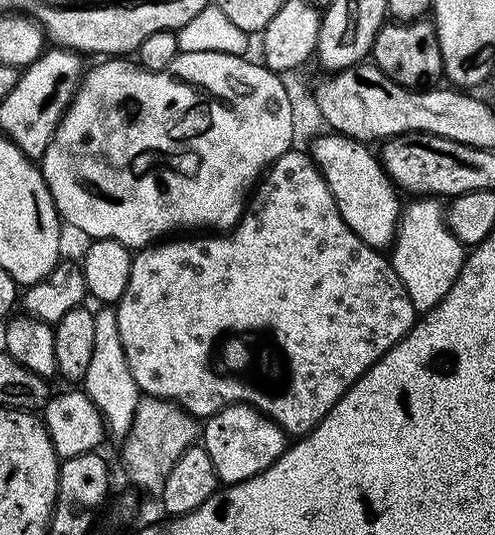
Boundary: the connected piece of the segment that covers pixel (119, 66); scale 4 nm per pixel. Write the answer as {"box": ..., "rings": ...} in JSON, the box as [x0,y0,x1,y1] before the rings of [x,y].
{"box":[42,52,293,250],"rings":[[[181,52],[166,66],[166,70],[151,72],[141,68],[139,63],[128,58],[108,58],[97,68],[89,67],[76,89],[76,97],[60,119],[58,130],[46,146],[46,154],[42,158],[44,181],[52,195],[56,211],[61,221],[70,226],[78,226],[78,230],[86,230],[93,240],[113,240],[129,250],[139,250],[155,245],[161,238],[176,234],[180,227],[200,228],[196,230],[215,230],[223,234],[236,227],[244,215],[246,201],[253,191],[254,185],[261,179],[262,173],[282,154],[293,147],[291,134],[290,103],[286,98],[285,87],[280,76],[271,72],[263,63],[248,60],[243,55],[235,56],[216,52]]]}

